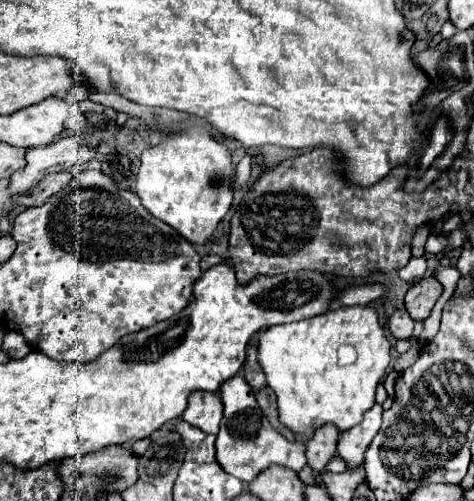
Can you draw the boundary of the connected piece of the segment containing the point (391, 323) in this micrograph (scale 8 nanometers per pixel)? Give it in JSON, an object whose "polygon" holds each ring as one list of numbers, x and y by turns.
{"polygon":[[404,309,394,311,388,319,388,331,394,339,408,339,410,333,414,329,414,321,410,319,410,315,406,315]]}

